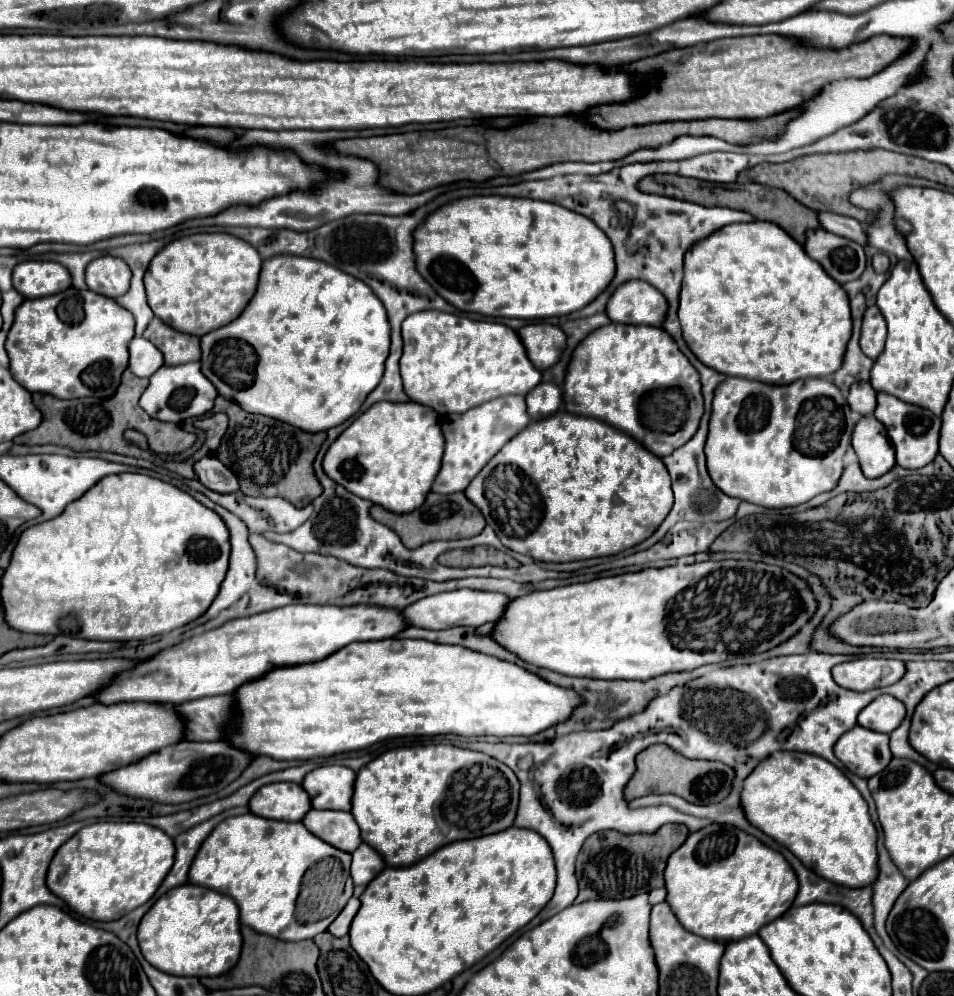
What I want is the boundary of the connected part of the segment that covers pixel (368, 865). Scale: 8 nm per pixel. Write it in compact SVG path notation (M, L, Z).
M361 844L361 846L353 852L351 878L353 878L355 886L359 886L359 884L367 886L383 868L385 868L383 858L381 858L379 852L375 852L369 844Z

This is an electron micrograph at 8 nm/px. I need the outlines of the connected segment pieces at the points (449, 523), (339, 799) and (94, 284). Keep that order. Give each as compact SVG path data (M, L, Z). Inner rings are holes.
M429 492L423 506L407 512L407 514L393 514L381 506L371 506L369 508L371 518L375 518L381 524L387 524L399 538L403 544L407 544L407 548L419 548L425 542L433 542L433 540L455 540L455 538L471 538L477 536L483 528L485 528L485 518L483 514L465 498L463 492L459 494L435 494Z
M325 765L311 770L303 788L311 798L311 806L317 810L349 810L353 796L355 772L340 765Z
M99 256L93 262L89 262L85 270L85 278L89 290L109 298L117 298L129 290L131 270L121 258Z

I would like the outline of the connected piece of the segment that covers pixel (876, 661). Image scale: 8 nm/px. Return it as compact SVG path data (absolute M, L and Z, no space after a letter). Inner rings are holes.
M855 658L833 668L833 680L847 690L873 690L895 684L905 672L901 660L885 658Z

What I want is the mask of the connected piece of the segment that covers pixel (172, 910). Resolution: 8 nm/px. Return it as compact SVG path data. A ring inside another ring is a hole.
M183 884L163 894L143 916L137 932L143 958L159 968L171 970L177 976L221 976L229 972L241 954L239 908L229 896Z

